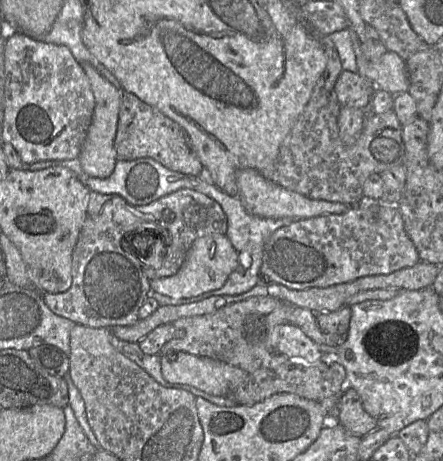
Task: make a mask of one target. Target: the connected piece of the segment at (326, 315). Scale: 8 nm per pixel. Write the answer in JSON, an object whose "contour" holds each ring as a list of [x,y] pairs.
{"contour":[[[346,305],[335,311],[321,312],[315,315],[326,342],[334,347],[339,347],[346,341],[350,318],[351,308]]]}

